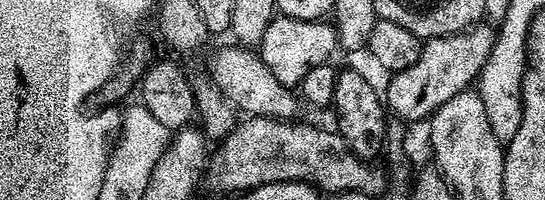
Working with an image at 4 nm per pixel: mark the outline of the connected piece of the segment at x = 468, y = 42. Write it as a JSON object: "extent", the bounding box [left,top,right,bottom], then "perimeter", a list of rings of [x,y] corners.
{"extent":[386,23,497,122],"perimeter":[[[477,23],[471,29],[465,29],[463,33],[452,33],[448,37],[430,37],[423,42],[420,54],[414,64],[397,72],[393,81],[386,89],[386,105],[392,109],[401,122],[420,121],[432,116],[436,109],[442,107],[447,100],[454,98],[459,92],[467,90],[479,78],[480,73],[486,67],[486,59],[490,59],[490,51],[496,42],[497,30],[488,23]]]}

